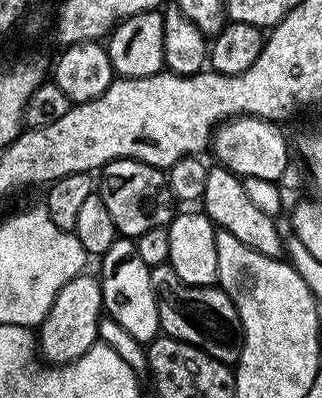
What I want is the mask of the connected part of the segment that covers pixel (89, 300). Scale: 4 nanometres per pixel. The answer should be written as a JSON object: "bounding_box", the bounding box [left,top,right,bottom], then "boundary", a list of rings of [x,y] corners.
{"bounding_box":[37,275,104,365],"boundary":[[[78,275],[69,282],[65,282],[56,295],[52,309],[49,311],[47,318],[37,329],[37,345],[41,350],[42,356],[48,357],[48,362],[57,365],[66,365],[68,361],[75,361],[85,351],[89,351],[99,341],[99,322],[104,316],[103,307],[103,286],[98,280],[95,281],[88,275]]]}

